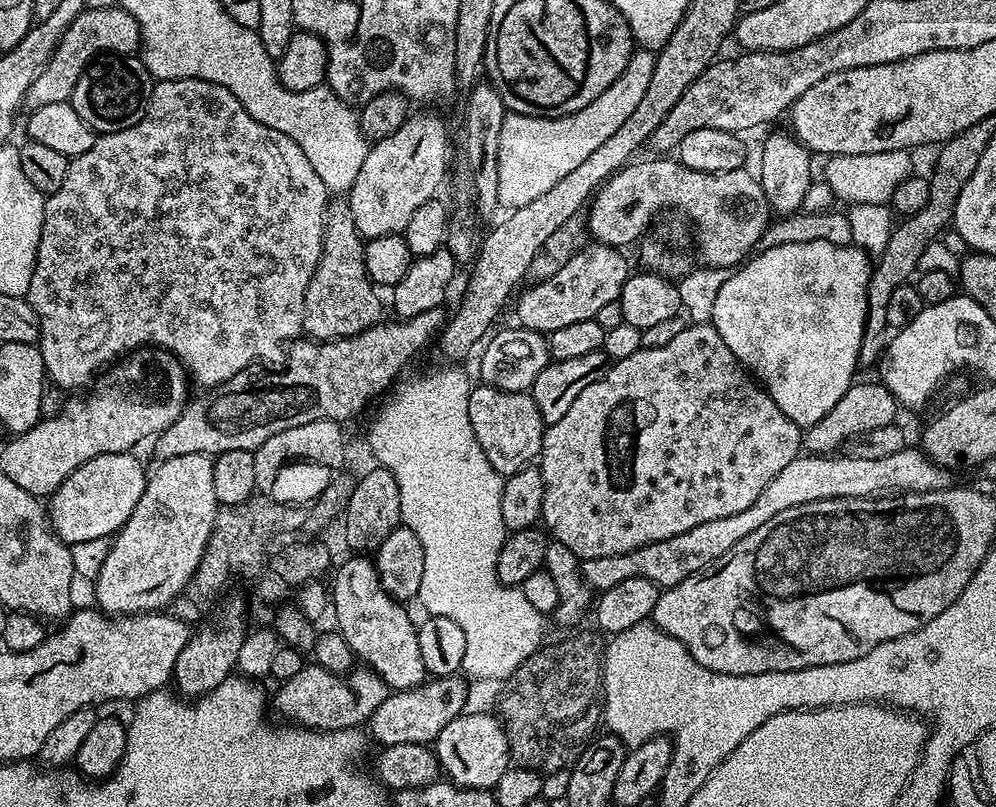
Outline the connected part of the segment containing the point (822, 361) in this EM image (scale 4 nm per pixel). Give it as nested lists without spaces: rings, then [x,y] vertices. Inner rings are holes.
[[[827,240],[794,242],[793,244],[774,246],[773,249],[766,249],[756,255],[753,255],[747,262],[741,263],[719,290],[718,298],[714,301],[710,323],[712,327],[718,330],[718,334],[722,334],[722,342],[726,342],[726,346],[730,346],[734,358],[739,360],[749,373],[759,381],[770,394],[770,398],[774,398],[778,410],[782,410],[782,414],[786,414],[786,418],[794,421],[801,430],[806,430],[810,425],[816,424],[818,418],[826,418],[826,414],[830,414],[830,410],[834,410],[838,398],[842,398],[842,394],[846,394],[846,390],[851,388],[854,383],[852,375],[858,372],[860,363],[862,334],[868,313],[868,283],[872,278],[874,264],[869,253],[863,249],[855,246],[835,245],[834,242]]]

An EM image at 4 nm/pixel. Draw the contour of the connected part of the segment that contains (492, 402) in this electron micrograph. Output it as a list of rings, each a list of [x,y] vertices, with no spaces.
[[[477,383],[468,394],[470,426],[474,426],[474,438],[482,446],[482,454],[494,466],[501,477],[512,476],[529,467],[539,457],[546,427],[542,414],[528,392],[511,392]]]

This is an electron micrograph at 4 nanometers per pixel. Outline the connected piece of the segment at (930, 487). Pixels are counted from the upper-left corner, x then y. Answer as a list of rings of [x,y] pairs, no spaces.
[[[906,446],[898,450],[898,454],[890,454],[886,458],[858,458],[855,454],[840,456],[841,454],[801,454],[794,458],[794,462],[782,469],[766,485],[766,490],[758,494],[758,499],[754,501],[746,510],[739,514],[730,514],[727,518],[714,518],[712,522],[702,522],[702,526],[694,526],[694,530],[686,530],[686,534],[674,534],[674,538],[666,538],[660,542],[650,542],[638,550],[630,550],[626,554],[614,554],[610,558],[590,558],[580,565],[580,574],[584,578],[584,583],[589,589],[597,593],[610,590],[610,586],[618,586],[618,582],[626,582],[626,578],[650,578],[660,589],[673,588],[682,578],[690,578],[698,570],[702,570],[708,564],[712,564],[730,546],[742,542],[746,534],[753,530],[758,530],[762,522],[770,522],[774,514],[782,514],[782,510],[790,510],[793,506],[802,506],[806,502],[818,502],[826,498],[862,498],[863,496],[877,497],[881,494],[903,494],[906,492],[933,492],[943,488],[953,487],[953,473],[945,468],[943,464],[936,464],[931,458],[924,455],[919,447],[912,448]]]

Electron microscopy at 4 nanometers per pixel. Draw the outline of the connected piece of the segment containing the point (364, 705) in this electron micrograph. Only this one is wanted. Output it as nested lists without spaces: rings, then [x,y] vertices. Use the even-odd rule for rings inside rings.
[[[315,662],[305,663],[294,678],[283,681],[277,688],[280,688],[276,692],[278,711],[293,716],[297,725],[325,732],[360,726],[363,720],[364,723],[371,721],[374,710],[378,710],[390,694],[387,682],[370,667],[356,666],[343,676]]]

